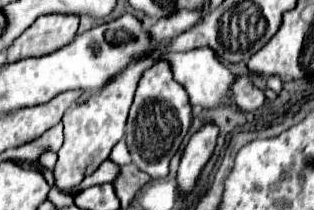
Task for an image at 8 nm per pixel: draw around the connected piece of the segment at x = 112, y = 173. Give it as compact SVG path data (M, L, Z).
M108 158L108 160L104 160L104 162L100 164L100 168L98 168L94 174L90 174L82 184L78 184L78 186L74 186L74 188L68 188L68 190L62 190L62 192L66 192L66 194L76 194L76 192L80 192L80 190L84 190L84 188L96 186L96 184L104 184L104 182L112 182L112 180L118 176L118 172L120 172L120 168L116 168L116 164Z

